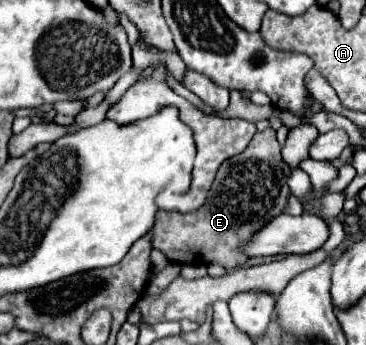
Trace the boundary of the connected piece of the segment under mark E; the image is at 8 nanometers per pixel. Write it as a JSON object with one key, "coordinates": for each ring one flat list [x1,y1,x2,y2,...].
{"coordinates":[[268,128,264,132,256,132,254,138,250,140,248,148,242,154,232,156,230,160,226,160,220,166,216,180,212,184,212,190,208,194,208,200,200,210,188,212,188,214,158,212,158,216,154,220,154,228,148,232,152,236,152,248,162,250,168,256,168,260,180,262,180,264,220,264,226,270,242,266,248,258,238,250,236,236,238,236,238,240,248,240,268,220,272,220,274,216,284,212,286,198,290,194,288,184,286,184,288,176,290,176,290,166,280,156,280,144,276,140,276,130]]}

